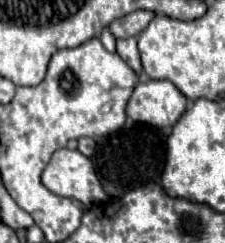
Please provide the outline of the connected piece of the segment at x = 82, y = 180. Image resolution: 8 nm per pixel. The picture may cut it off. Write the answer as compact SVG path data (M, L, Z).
M57 150L45 166L41 182L53 194L77 198L85 206L93 206L97 202L107 200L91 160L79 150Z

